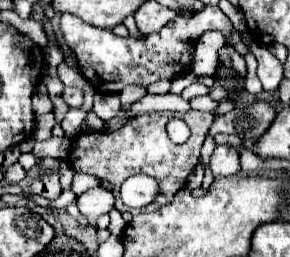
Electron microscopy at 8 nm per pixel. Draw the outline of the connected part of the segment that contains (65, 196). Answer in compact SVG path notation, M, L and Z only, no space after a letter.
M71 190L63 191L58 199L51 201L49 206L54 208L67 208L71 203L77 201L78 196L74 194Z

